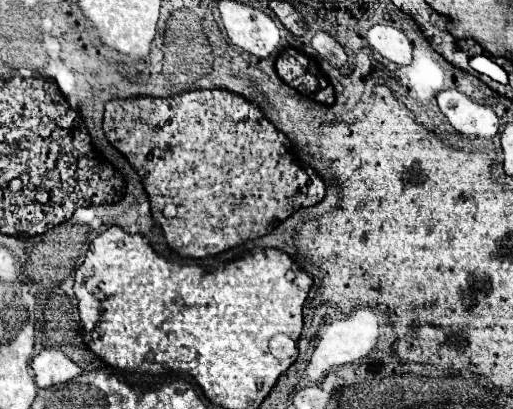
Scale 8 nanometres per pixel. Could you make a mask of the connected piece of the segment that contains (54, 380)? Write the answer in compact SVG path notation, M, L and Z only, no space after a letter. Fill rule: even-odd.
M41 350L33 362L31 368L35 372L35 382L39 388L49 388L55 384L69 382L71 378L79 376L83 370L61 350Z

